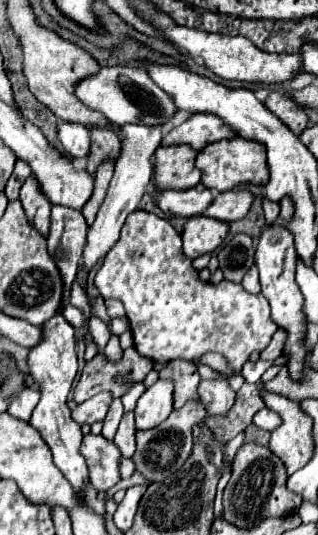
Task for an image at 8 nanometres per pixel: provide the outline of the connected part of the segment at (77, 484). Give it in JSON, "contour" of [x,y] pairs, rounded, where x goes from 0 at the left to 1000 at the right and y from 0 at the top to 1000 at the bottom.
{"contour":[[[173,589],[129,611],[129,637],[91,652],[91,701],[104,705],[104,716],[116,720],[129,735],[129,750],[110,761],[97,776],[97,794],[123,802],[135,824],[154,832],[167,847],[167,862],[186,873],[186,880],[204,888],[204,895],[223,903],[242,933],[267,933],[267,910],[280,907],[280,877],[267,869],[261,850],[248,847],[255,836],[255,798],[223,783],[223,764],[211,761],[211,742],[223,735],[223,716],[242,701],[242,656],[236,656],[236,611],[198,593]]]}

